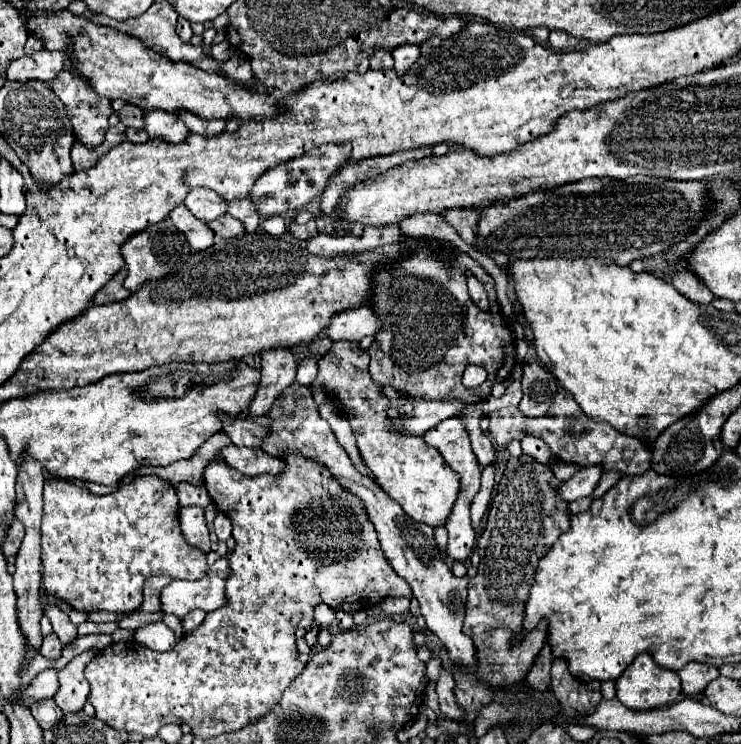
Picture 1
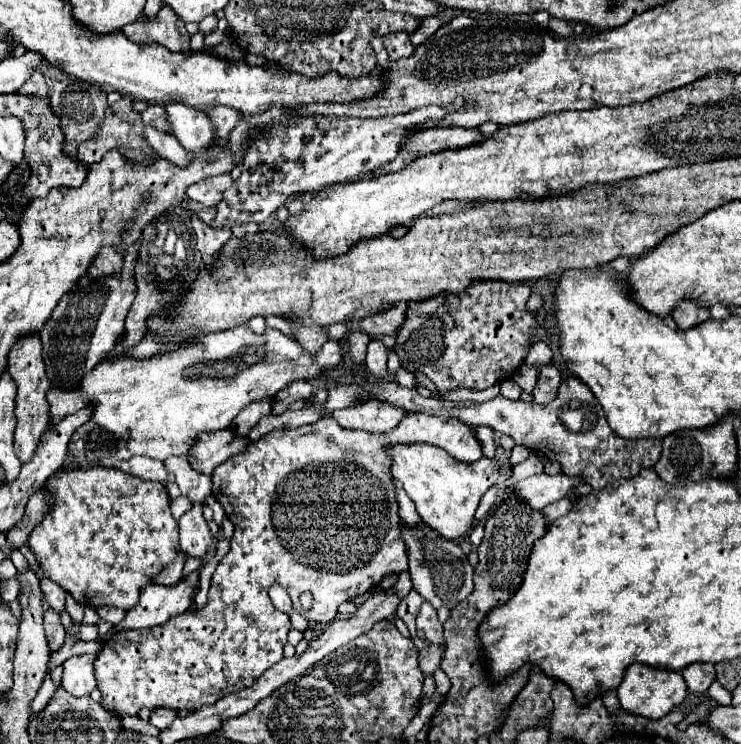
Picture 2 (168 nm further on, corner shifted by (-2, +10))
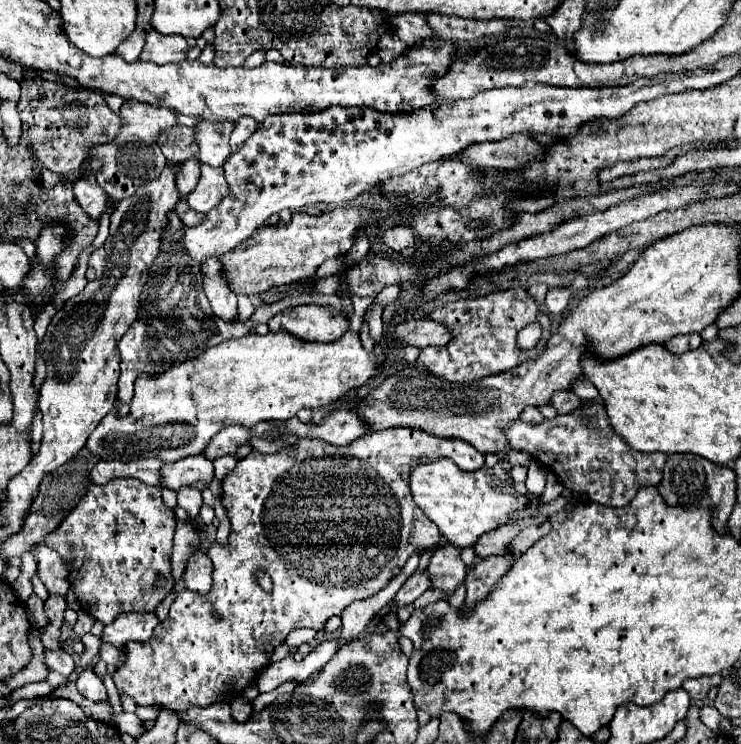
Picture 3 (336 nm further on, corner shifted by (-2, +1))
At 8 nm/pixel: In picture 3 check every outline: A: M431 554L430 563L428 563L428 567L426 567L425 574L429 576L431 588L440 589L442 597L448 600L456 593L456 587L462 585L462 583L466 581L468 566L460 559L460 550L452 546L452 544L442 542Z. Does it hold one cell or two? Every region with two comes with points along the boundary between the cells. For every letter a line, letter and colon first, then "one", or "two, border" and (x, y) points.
A: one

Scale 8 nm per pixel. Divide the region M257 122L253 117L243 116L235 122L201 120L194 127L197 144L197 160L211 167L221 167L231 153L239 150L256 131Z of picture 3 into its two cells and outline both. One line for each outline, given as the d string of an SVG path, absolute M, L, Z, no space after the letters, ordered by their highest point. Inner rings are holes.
M248 116L240 117L239 120L233 122L233 130L229 139L229 145L233 152L239 150L245 141L252 136L252 133L256 131L257 124L253 117Z
M201 120L194 127L194 137L197 144L197 160L199 163L211 167L221 167L226 158L233 151L229 145L230 134L232 134L233 122Z

